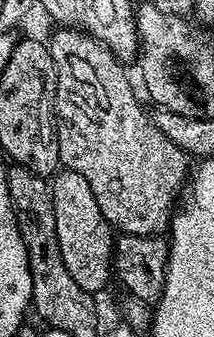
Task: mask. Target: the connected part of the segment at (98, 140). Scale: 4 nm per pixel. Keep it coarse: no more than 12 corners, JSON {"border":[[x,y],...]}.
{"border":[[47,38],[61,166],[110,226],[168,231],[190,155],[120,58]]}

